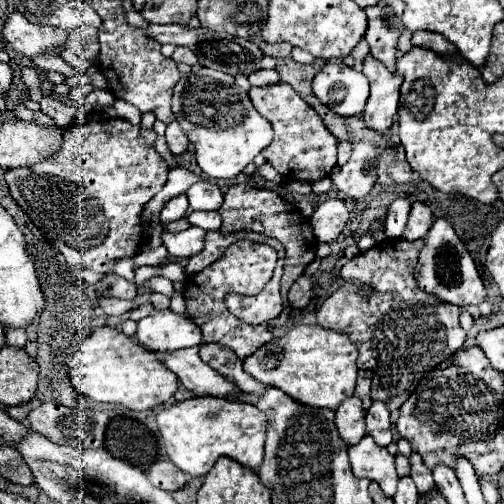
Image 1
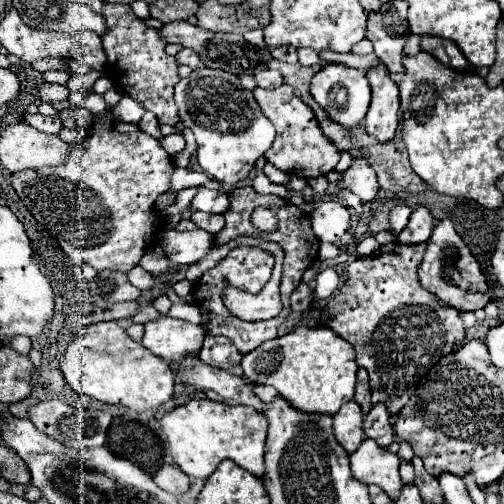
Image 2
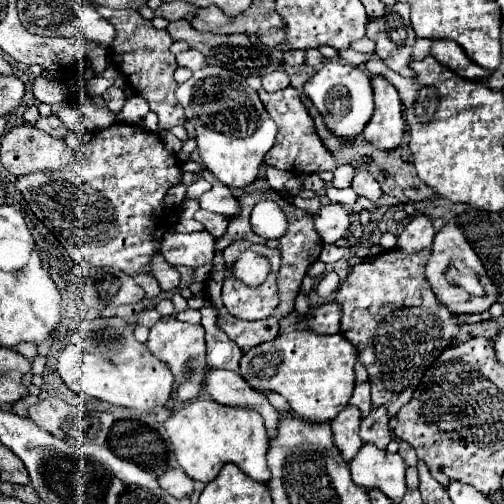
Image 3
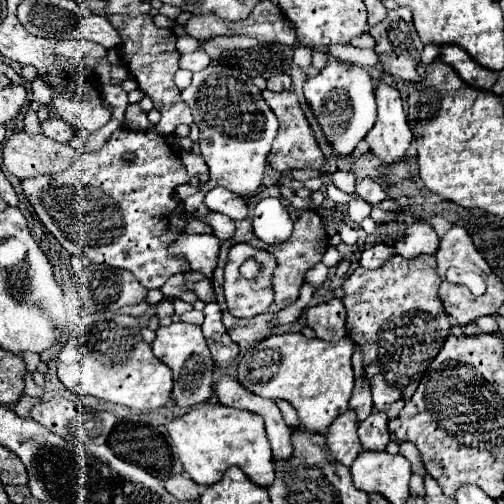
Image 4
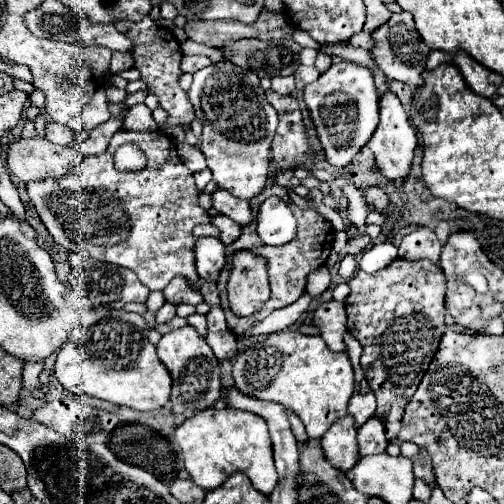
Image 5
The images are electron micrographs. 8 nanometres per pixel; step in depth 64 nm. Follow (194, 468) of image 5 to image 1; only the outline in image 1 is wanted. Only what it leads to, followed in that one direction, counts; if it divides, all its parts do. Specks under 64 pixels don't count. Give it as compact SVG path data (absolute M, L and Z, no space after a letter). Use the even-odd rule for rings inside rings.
M216 396L188 398L164 408L156 416L156 424L164 438L168 458L190 476L204 476L220 456L228 456L252 470L260 466L266 416L254 404Z

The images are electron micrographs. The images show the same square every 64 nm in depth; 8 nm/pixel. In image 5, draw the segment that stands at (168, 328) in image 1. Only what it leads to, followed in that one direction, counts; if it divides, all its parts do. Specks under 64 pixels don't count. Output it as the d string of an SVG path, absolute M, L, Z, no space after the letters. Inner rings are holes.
M182 326L172 332L162 334L160 342L156 344L158 358L172 374L172 412L182 414L184 418L194 416L198 410L210 408L218 402L222 382L220 382L220 362L216 360L212 348L206 340L196 332L194 326Z

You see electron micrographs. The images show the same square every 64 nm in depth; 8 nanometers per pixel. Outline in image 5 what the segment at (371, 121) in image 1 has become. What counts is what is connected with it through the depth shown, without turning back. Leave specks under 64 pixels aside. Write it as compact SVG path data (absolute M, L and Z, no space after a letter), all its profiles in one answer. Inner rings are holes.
M388 90L380 98L380 124L378 124L376 132L372 134L372 138L368 140L368 148L374 152L376 166L382 170L382 174L388 180L402 180L412 166L412 156L414 156L416 146L418 146L416 130L410 126L408 116L406 116L398 96L392 90Z

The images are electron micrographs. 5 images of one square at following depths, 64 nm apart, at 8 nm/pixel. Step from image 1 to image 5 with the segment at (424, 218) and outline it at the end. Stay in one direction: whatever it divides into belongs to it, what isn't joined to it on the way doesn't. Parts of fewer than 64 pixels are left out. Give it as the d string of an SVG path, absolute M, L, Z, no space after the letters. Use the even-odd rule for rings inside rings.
M414 226L412 232L408 232L400 246L398 246L398 256L406 260L420 260L428 258L432 262L440 260L440 248L442 244L436 238L436 232L426 226Z

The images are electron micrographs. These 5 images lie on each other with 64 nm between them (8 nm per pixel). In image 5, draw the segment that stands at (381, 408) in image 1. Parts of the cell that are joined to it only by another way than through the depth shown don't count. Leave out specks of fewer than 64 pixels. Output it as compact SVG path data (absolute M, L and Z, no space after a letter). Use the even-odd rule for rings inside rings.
M372 416L364 426L358 428L358 446L360 456L366 454L382 454L386 450L386 428L384 420L378 416Z

